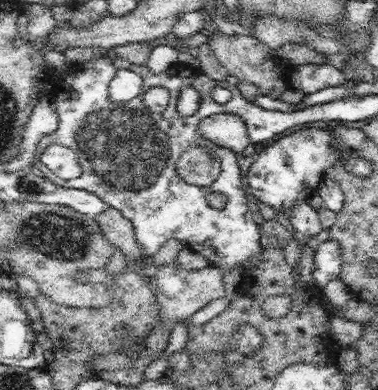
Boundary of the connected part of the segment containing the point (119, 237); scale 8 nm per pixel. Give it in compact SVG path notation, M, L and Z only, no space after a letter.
M108 206L99 216L95 216L97 223L101 225L103 236L114 248L119 248L127 261L148 261L145 254L141 254L141 247L137 245L133 225L128 218L123 216L116 208Z

